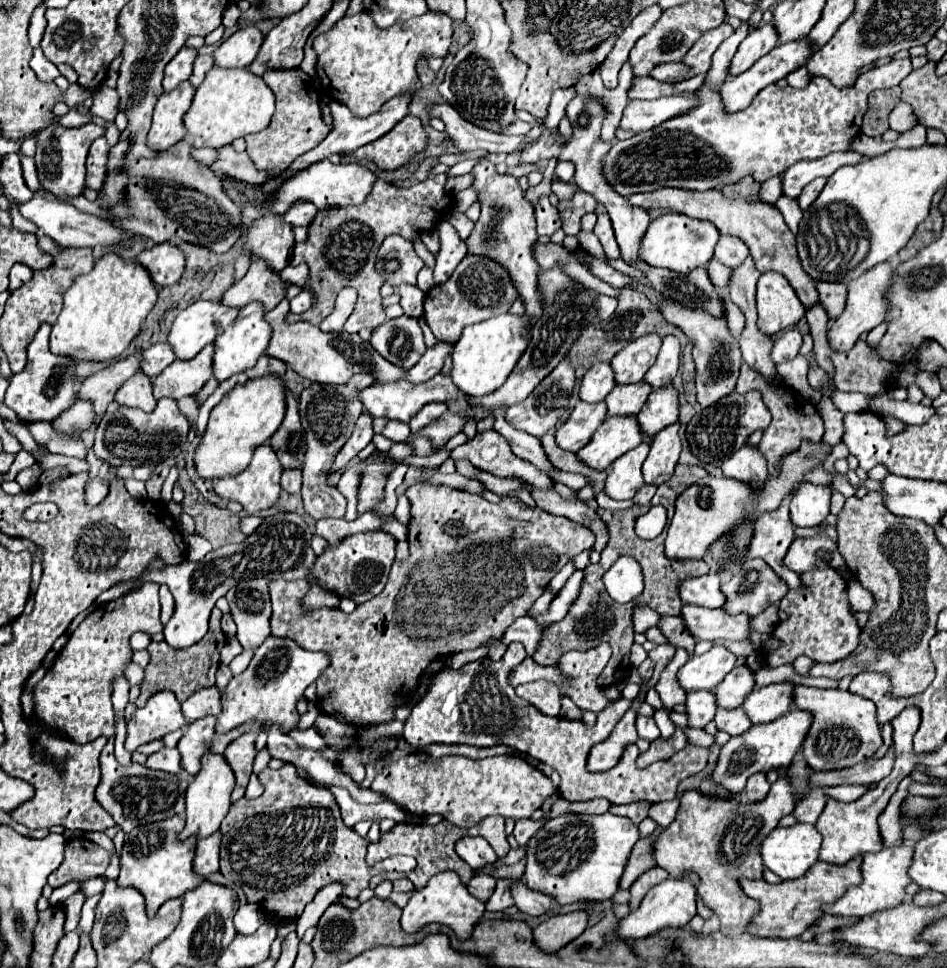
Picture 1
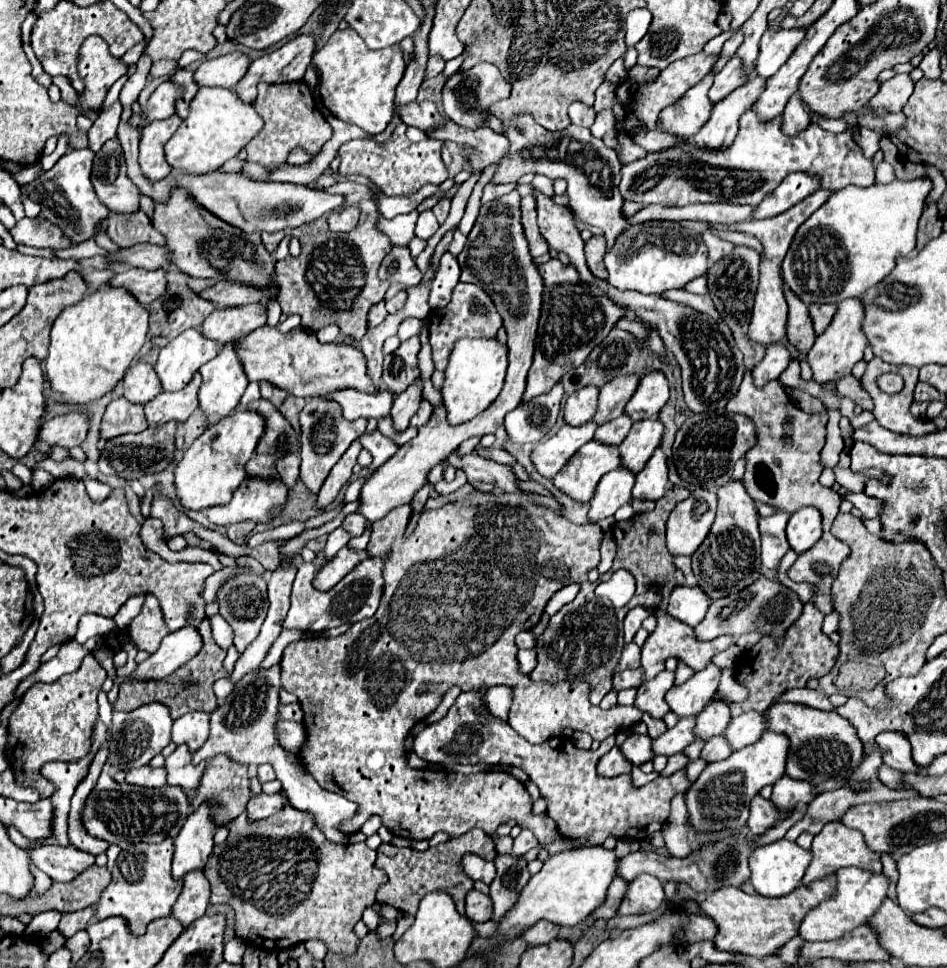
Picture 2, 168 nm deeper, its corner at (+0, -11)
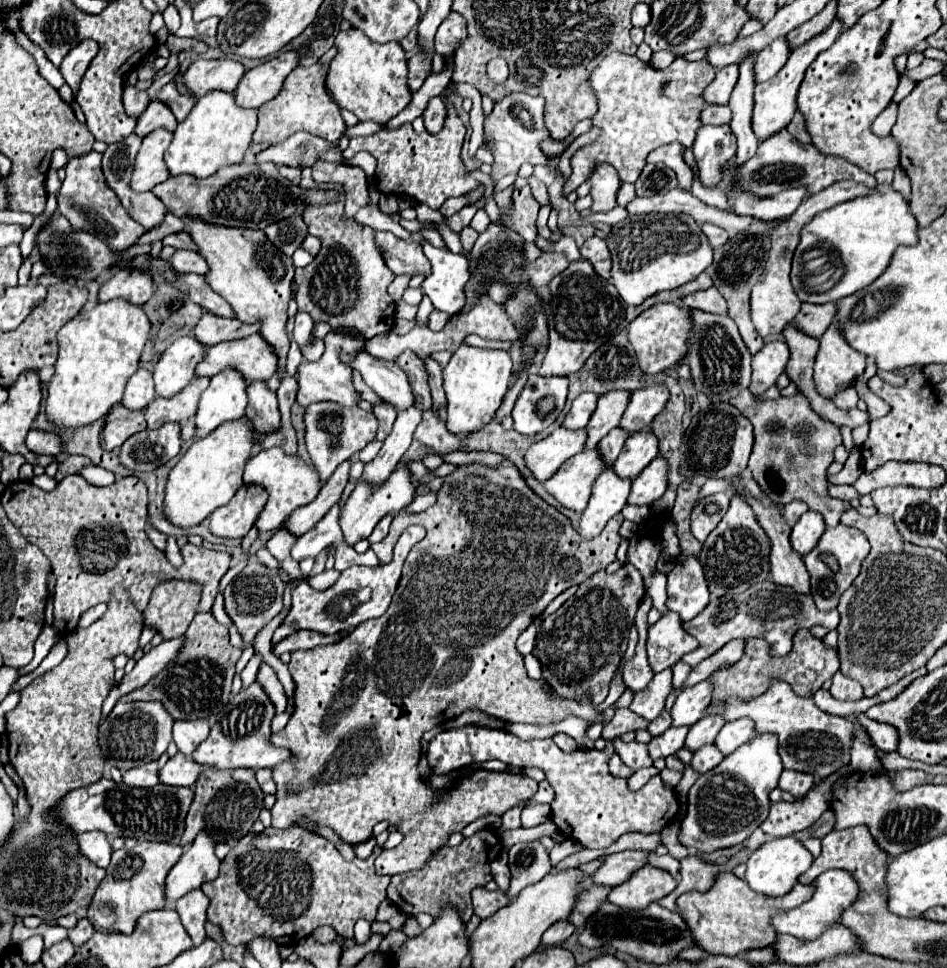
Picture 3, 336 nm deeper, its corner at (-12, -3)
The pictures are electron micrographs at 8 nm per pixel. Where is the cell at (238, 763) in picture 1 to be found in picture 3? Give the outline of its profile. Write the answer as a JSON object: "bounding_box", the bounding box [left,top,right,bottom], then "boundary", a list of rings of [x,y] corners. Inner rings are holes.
{"bounding_box":[182,766,264,844],"boundary":[[[214,766],[204,768],[196,782],[196,796],[186,816],[186,830],[182,844],[190,844],[200,830],[210,830],[216,842],[234,844],[238,838],[252,830],[258,814],[264,806],[264,792],[256,782],[256,770],[236,768],[236,770],[216,770]]]}

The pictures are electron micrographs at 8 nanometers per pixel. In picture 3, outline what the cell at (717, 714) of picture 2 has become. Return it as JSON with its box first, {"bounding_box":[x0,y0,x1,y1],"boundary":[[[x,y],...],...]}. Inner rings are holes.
{"bounding_box":[686,714,724,752],"boundary":[[[706,714],[700,722],[696,722],[690,732],[688,732],[688,738],[686,738],[686,748],[690,748],[692,752],[702,748],[704,744],[712,744],[716,734],[722,730],[724,726],[724,718],[720,718],[720,714]]]}

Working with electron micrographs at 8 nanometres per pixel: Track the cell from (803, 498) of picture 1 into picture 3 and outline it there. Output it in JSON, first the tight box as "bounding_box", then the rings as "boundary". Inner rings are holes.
{"bounding_box":[790,510,826,556],"boundary":[[[808,510],[806,514],[802,514],[802,518],[792,528],[792,534],[790,534],[792,548],[802,556],[808,554],[816,546],[816,542],[824,534],[824,530],[826,530],[826,526],[824,526],[822,514]]]}

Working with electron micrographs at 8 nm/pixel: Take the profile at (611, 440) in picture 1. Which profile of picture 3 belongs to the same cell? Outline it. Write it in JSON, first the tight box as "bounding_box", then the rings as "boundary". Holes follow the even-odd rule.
{"bounding_box":[544,446,610,512],"boundary":[[[598,446],[592,450],[582,450],[562,464],[560,470],[544,482],[544,486],[562,506],[582,512],[592,496],[592,482],[606,468],[610,466],[604,462],[604,458],[600,458]]]}

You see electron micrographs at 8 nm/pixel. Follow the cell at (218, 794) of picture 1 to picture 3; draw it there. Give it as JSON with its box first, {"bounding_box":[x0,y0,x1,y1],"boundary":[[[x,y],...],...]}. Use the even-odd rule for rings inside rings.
{"bounding_box":[166,832,220,904],"boundary":[[[200,832],[194,842],[184,850],[180,862],[170,870],[166,878],[166,900],[168,904],[182,898],[188,890],[200,888],[202,882],[214,880],[218,876],[220,860],[214,854],[212,834]]]}

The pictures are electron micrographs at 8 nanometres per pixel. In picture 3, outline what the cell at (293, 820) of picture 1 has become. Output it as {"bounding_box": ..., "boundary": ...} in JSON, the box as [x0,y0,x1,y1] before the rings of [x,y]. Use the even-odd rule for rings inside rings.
{"bounding_box":[202,826,390,944],"boundary":[[[290,826],[288,830],[268,828],[268,830],[264,830],[262,834],[254,834],[254,832],[250,832],[248,836],[240,838],[240,840],[232,846],[232,850],[226,854],[226,858],[224,858],[222,864],[220,864],[220,874],[218,874],[218,878],[212,880],[212,882],[204,882],[204,886],[202,886],[204,894],[210,898],[208,920],[214,922],[214,924],[218,924],[218,926],[222,928],[224,938],[226,938],[226,942],[230,942],[230,944],[248,944],[252,938],[258,938],[258,936],[274,938],[274,940],[278,940],[278,942],[284,940],[284,938],[292,938],[292,942],[296,942],[296,940],[308,938],[318,926],[324,926],[324,924],[330,924],[340,936],[344,936],[344,938],[352,938],[352,936],[354,936],[354,924],[356,924],[356,920],[364,918],[364,920],[370,920],[370,922],[372,922],[372,920],[376,918],[378,904],[386,898],[386,888],[388,888],[388,884],[390,884],[390,876],[382,876],[382,874],[376,872],[376,868],[374,868],[374,860],[376,860],[378,854],[380,854],[380,848],[374,848],[374,852],[372,852],[366,860],[362,860],[362,858],[356,856],[356,858],[352,858],[352,860],[348,862],[348,860],[344,860],[342,854],[334,848],[334,844],[330,844],[324,836],[314,834],[314,832],[308,832],[308,830],[300,828],[300,826]],[[278,832],[282,832],[282,836],[280,836],[280,838],[276,836],[276,838],[268,844],[268,848],[264,848],[264,846],[262,846],[262,838],[264,838],[264,836],[270,836],[270,834],[278,834]]]}

